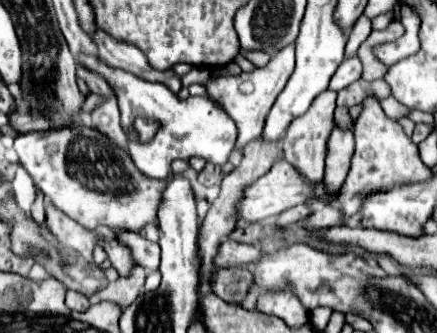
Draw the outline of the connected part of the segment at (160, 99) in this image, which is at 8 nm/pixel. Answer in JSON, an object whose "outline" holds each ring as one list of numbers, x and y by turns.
{"outline":[[78,53,74,59,88,71,102,75,106,83,112,87,120,105,122,127,128,129,130,121,134,121,136,117,154,117,154,119,158,117,158,121,162,123,162,129,156,133,156,137,150,143,140,143,134,137,128,139,130,157,146,177,166,179,166,173,170,171,170,163,174,159,190,159,192,155,204,157,208,163,216,163,216,165,228,161,228,155,236,143,236,125,232,117,212,97,198,95,186,101,178,101,178,97,162,83,150,83,124,69,110,67,94,55]]}

